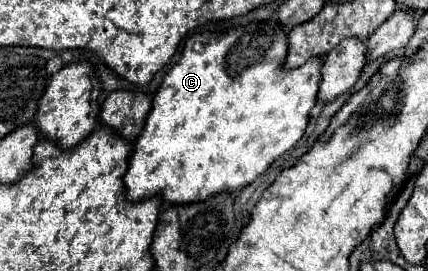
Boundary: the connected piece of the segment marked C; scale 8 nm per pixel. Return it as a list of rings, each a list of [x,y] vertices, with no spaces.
[[[277,17],[269,21],[251,21],[223,33],[193,33],[185,41],[179,63],[165,75],[153,97],[153,109],[135,143],[129,169],[123,177],[127,199],[147,199],[163,195],[169,203],[193,203],[215,195],[217,191],[235,191],[253,183],[267,167],[289,151],[303,135],[309,123],[309,111],[317,103],[323,59],[313,57],[303,67],[285,69],[287,33]]]

